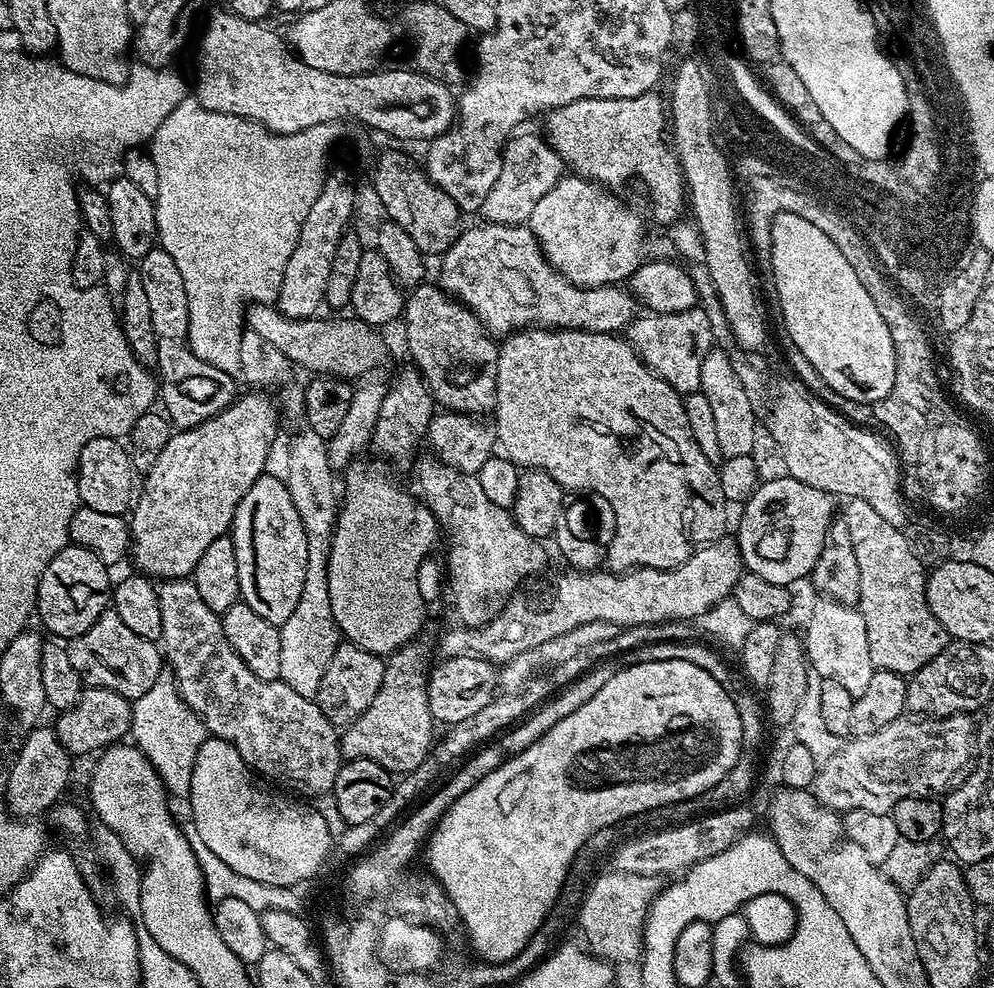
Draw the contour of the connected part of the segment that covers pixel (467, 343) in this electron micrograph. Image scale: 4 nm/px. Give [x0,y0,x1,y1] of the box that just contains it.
[404,283,497,414]

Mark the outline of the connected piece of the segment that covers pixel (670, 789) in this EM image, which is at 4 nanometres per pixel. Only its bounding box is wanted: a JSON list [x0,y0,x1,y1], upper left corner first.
[422,658,740,964]

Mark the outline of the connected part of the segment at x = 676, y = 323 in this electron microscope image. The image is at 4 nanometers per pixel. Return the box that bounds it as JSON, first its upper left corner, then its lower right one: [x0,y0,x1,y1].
[626,307,714,394]

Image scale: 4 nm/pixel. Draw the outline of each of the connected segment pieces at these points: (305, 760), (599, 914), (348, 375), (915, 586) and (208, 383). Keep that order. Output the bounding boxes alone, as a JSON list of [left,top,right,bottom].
[[156,579,342,798],[578,870,662,966],[246,302,388,382],[842,499,950,678],[138,247,238,429]]

